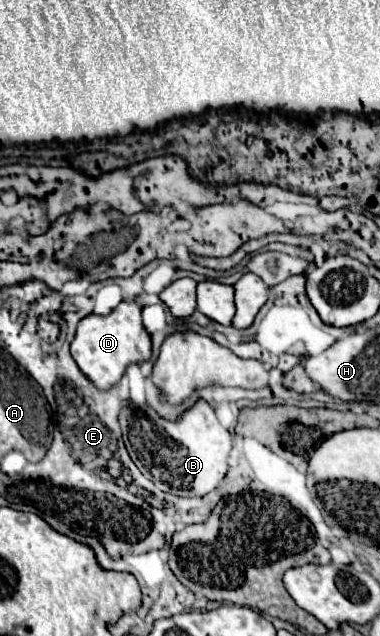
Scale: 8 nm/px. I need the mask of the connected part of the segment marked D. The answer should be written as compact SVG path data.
M120 302L108 316L90 314L80 320L72 344L70 354L76 360L82 374L98 388L110 390L126 372L130 364L140 364L150 360L152 346L150 336L142 324L142 312L136 302Z

